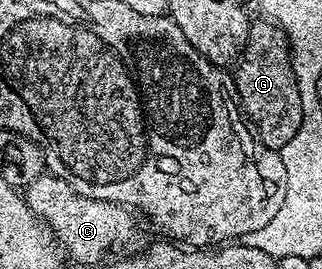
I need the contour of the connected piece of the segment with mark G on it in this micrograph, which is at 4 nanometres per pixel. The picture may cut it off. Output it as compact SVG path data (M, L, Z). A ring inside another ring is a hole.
M270 20L262 21L252 21L233 77L237 101L258 141L268 150L279 152L293 140L293 136L297 136L297 128L301 128L305 96L297 88L285 32Z

